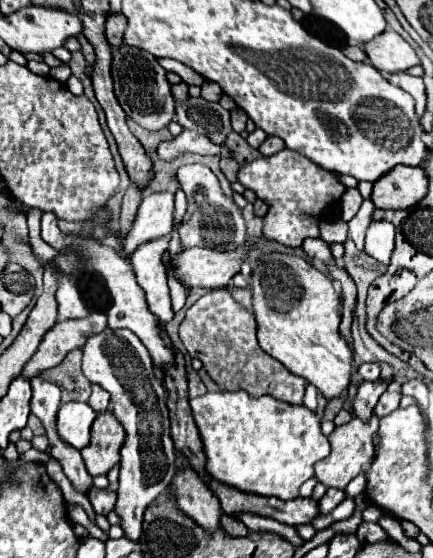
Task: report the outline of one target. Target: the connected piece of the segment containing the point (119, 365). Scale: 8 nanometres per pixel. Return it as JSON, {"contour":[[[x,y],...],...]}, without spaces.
{"contour":[[[109,330],[87,340],[83,346],[83,374],[89,382],[103,386],[110,394],[113,414],[121,418],[127,432],[121,448],[121,470],[115,514],[119,516],[123,536],[139,542],[143,512],[149,502],[165,492],[175,476],[175,446],[169,434],[169,412],[165,406],[165,388],[155,376],[151,356],[143,342],[131,330]]]}

